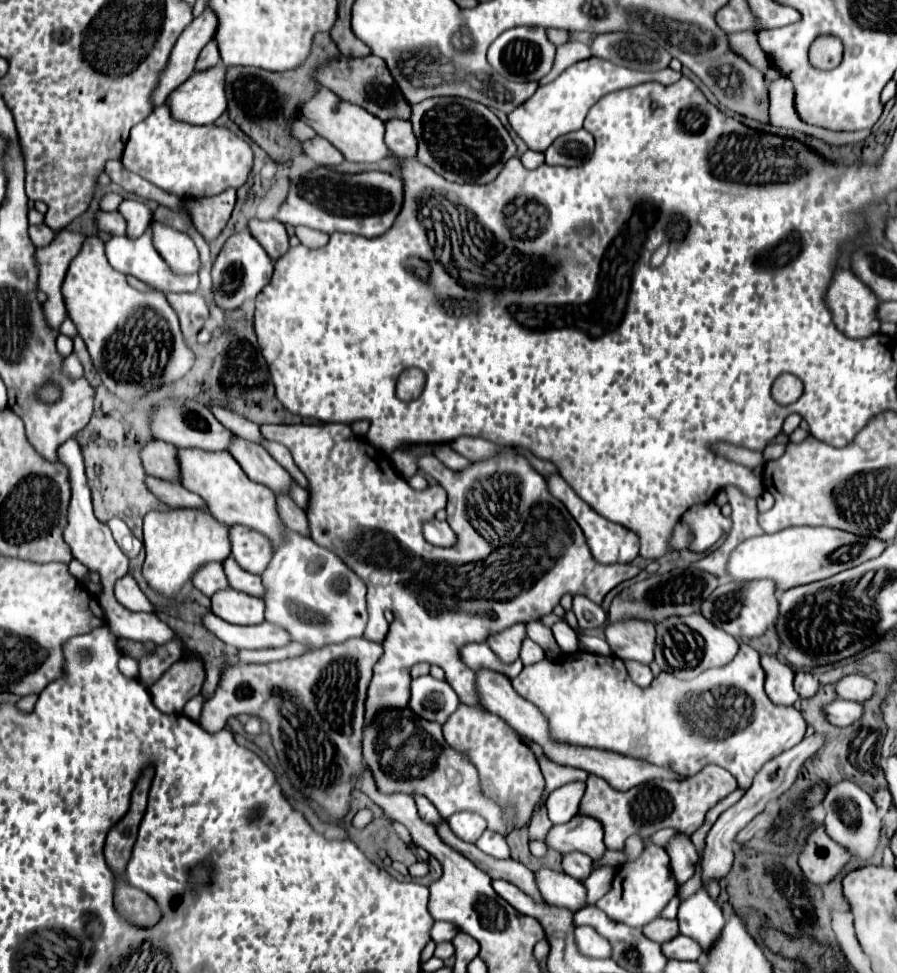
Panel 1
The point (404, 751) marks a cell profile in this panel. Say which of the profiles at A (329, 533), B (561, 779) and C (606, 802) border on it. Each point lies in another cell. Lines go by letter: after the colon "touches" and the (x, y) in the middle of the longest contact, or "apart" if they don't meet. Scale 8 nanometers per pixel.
A: touches (390, 707)
B: apart
C: apart

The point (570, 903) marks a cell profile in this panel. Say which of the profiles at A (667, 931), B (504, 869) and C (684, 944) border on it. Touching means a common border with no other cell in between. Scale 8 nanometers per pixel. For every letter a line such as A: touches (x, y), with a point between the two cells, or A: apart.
A: apart
B: touches (538, 888)
C: apart

